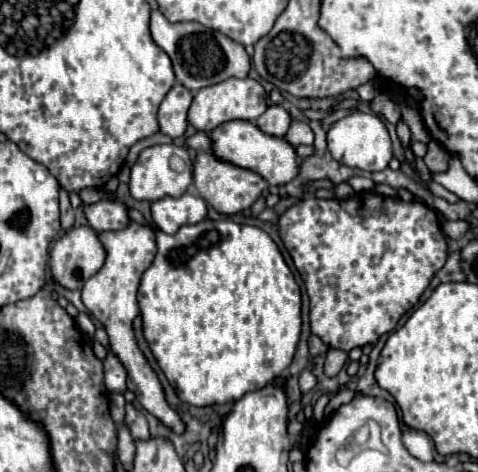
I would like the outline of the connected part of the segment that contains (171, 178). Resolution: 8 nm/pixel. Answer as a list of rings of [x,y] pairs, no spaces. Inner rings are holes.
[[[154,145],[140,153],[132,167],[130,193],[138,201],[158,201],[162,197],[180,197],[192,185],[192,161],[184,147],[178,145]]]

